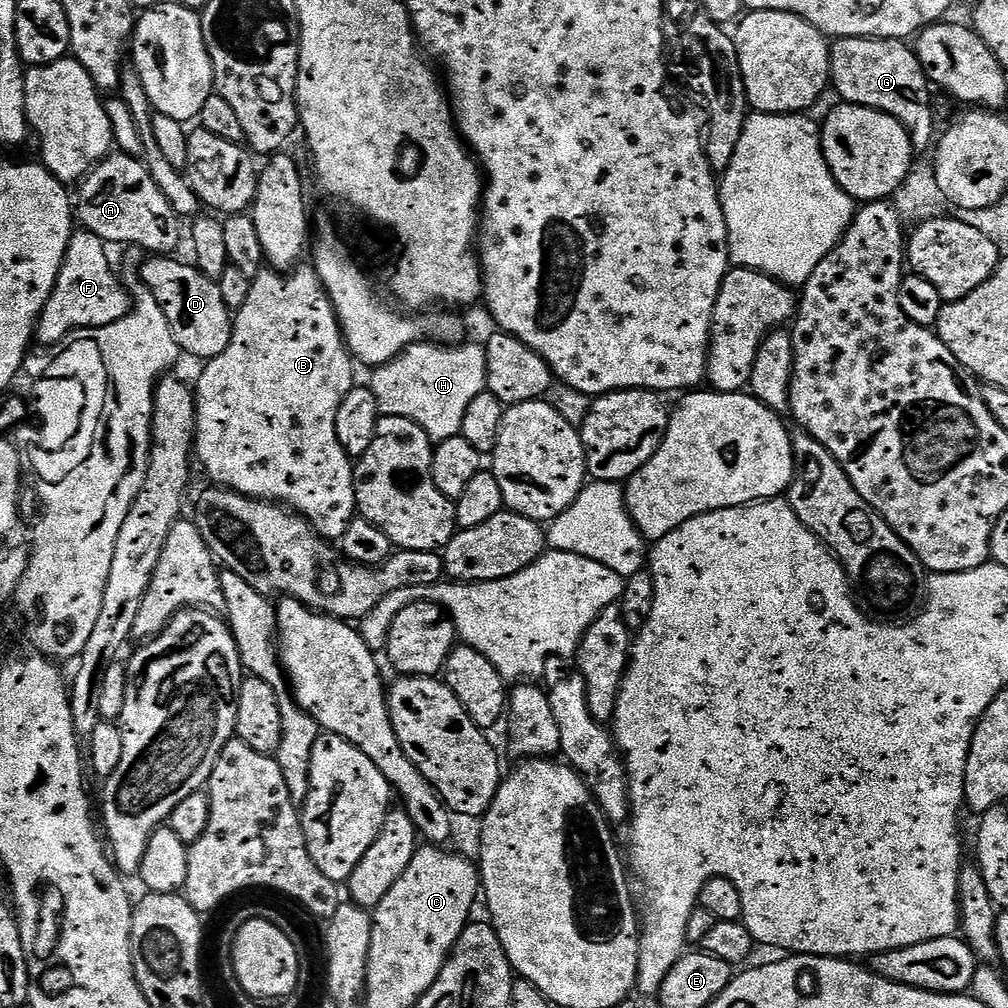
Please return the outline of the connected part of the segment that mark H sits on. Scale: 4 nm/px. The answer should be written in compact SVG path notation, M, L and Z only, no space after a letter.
M421 342L412 344L409 348L403 348L390 362L379 365L370 381L370 387L374 398L378 402L378 410L381 416L393 416L394 418L406 418L422 430L433 440L442 440L459 436L462 430L462 417L478 394L487 389L487 350L483 343L468 344L461 342L451 346L439 342Z

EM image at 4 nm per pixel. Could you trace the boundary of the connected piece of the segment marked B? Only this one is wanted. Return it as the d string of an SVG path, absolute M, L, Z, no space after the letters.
M297 266L291 272L277 272L275 270L262 270L257 276L251 277L249 294L246 304L234 312L232 321L232 337L230 346L218 354L218 358L207 361L200 372L200 381L194 384L196 397L196 443L194 456L202 467L208 471L213 485L229 488L243 496L255 500L270 500L285 505L306 517L312 523L312 529L329 542L338 542L352 525L356 510L356 477L354 464L350 457L344 453L338 442L338 434L334 430L334 418L338 418L338 406L342 406L342 398L354 387L352 380L352 364L354 357L344 343L344 333L340 331L340 319L336 317L334 306L330 302L328 292L320 281L315 267Z

